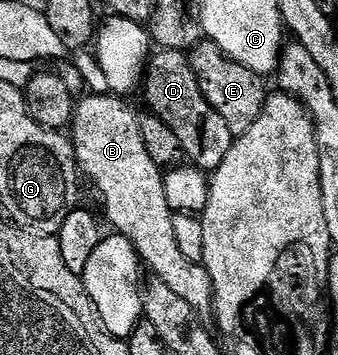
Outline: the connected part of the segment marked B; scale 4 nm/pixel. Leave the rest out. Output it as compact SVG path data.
M88 94L85 95L73 109L73 121L70 125L70 138L73 142L73 148L76 154L76 163L79 171L83 173L85 177L88 176L92 179L92 184L96 187L96 192L100 195L100 200L104 203L104 216L103 219L113 224L115 231L119 235L125 236L126 239L133 244L134 250L139 256L139 260L143 267L147 269L149 273L154 274L158 278L162 278L162 282L166 282L166 286L170 286L170 290L175 290L185 302L190 302L190 306L194 306L194 310L201 314L208 314L212 312L212 279L210 274L204 268L203 264L198 262L190 262L190 258L184 257L181 248L178 246L178 238L174 235L174 211L170 208L170 200L166 198L166 190L164 189L164 177L165 173L156 165L154 158L150 158L149 153L146 151L146 145L142 140L142 134L140 132L140 126L137 113L134 114L133 110L127 105L128 102L121 97L109 95Z

